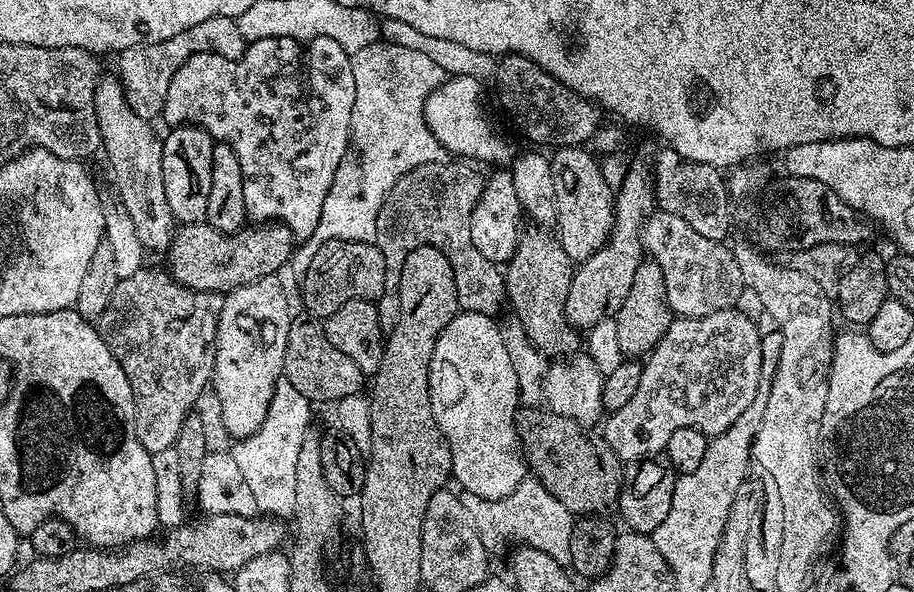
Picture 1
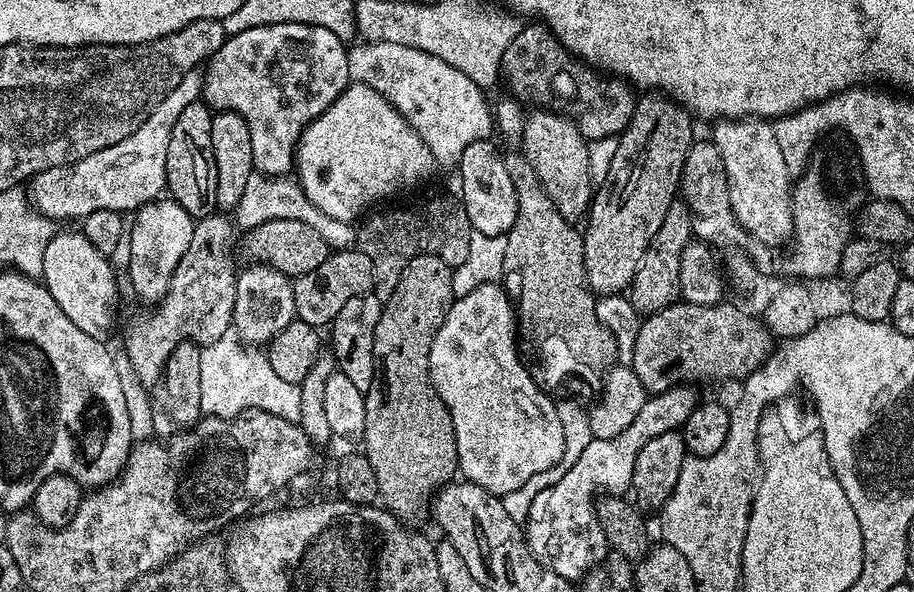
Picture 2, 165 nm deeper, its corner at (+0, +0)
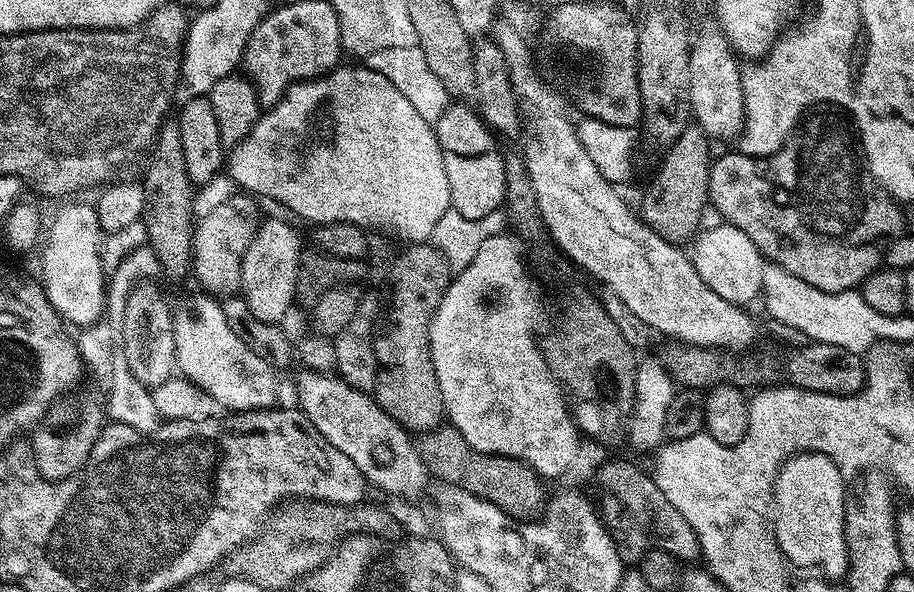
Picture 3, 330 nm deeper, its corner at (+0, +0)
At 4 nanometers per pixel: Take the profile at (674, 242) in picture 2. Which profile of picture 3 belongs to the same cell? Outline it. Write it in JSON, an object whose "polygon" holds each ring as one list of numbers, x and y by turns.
{"polygon":[[690,126,681,134,676,141,667,145,664,157,660,160,660,169,656,172,656,177,652,180,652,185,648,188,648,193,644,196,644,212,642,219,659,234,666,238,669,244,677,246,683,245,683,240,691,241,693,237,701,231,702,223,700,219,704,216,704,207,709,207,708,183,710,182,710,166,712,165,713,153,708,153,710,140,704,135,703,130,697,126]]}

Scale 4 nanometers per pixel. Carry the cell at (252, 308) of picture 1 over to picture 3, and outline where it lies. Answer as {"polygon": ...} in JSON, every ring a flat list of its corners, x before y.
{"polygon":[[265,219,242,258,240,292,250,314,262,322,280,324,291,310,292,300,297,299,296,277,300,275,301,267,300,236,295,226,284,220]]}

